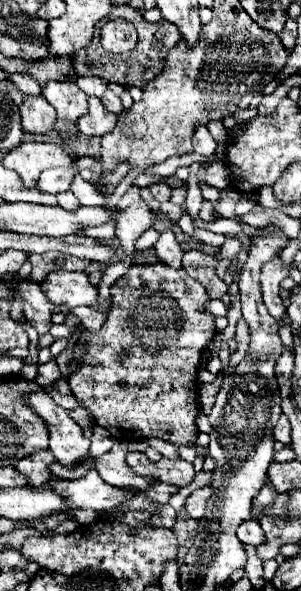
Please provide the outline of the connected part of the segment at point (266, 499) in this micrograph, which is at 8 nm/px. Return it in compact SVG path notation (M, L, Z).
M265 484L265 488L261 488L261 492L257 492L257 496L253 498L251 510L267 508L267 506L271 506L275 502L275 498L277 498L277 490L271 484Z

